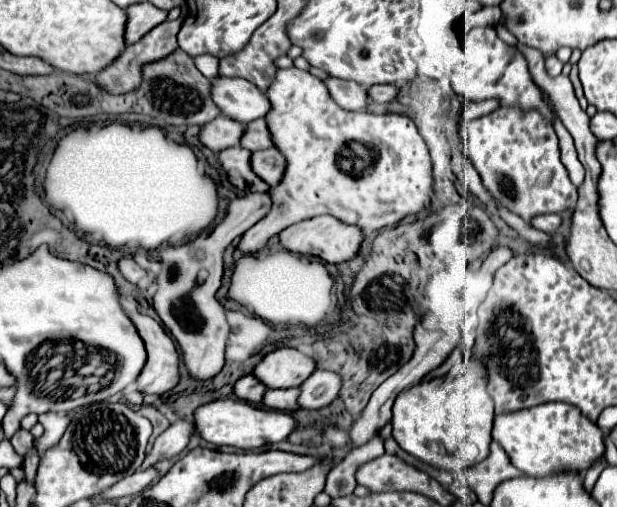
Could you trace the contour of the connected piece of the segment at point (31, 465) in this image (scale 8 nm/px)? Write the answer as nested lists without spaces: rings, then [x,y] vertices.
[[[33,448],[25,454],[25,462],[23,462],[23,470],[27,476],[27,484],[35,486],[35,476],[37,476],[37,468],[39,468],[39,456],[37,452],[33,452]]]

